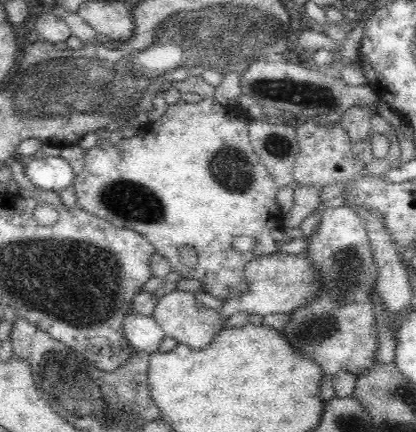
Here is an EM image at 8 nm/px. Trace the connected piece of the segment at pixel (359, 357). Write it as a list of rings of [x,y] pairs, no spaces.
[[[345,205],[327,209],[320,217],[320,222],[316,231],[309,236],[304,236],[304,240],[306,241],[305,254],[308,255],[308,260],[312,262],[310,266],[312,266],[313,269],[315,269],[315,273],[317,273],[317,278],[315,279],[317,279],[317,285],[319,285],[319,288],[317,288],[317,294],[315,294],[315,298],[313,298],[313,300],[303,302],[301,306],[297,306],[297,308],[289,314],[290,319],[286,322],[285,327],[282,331],[279,331],[279,333],[285,337],[285,341],[289,342],[291,349],[293,349],[295,353],[301,353],[301,355],[309,357],[311,361],[315,361],[317,366],[321,367],[321,380],[326,376],[332,377],[341,371],[353,373],[355,376],[363,374],[363,371],[371,368],[375,364],[378,347],[378,332],[373,304],[373,290],[376,286],[376,278],[378,277],[378,267],[373,259],[372,246],[370,245],[368,232],[366,231],[366,223],[357,217],[357,213],[353,213],[353,211]]]

